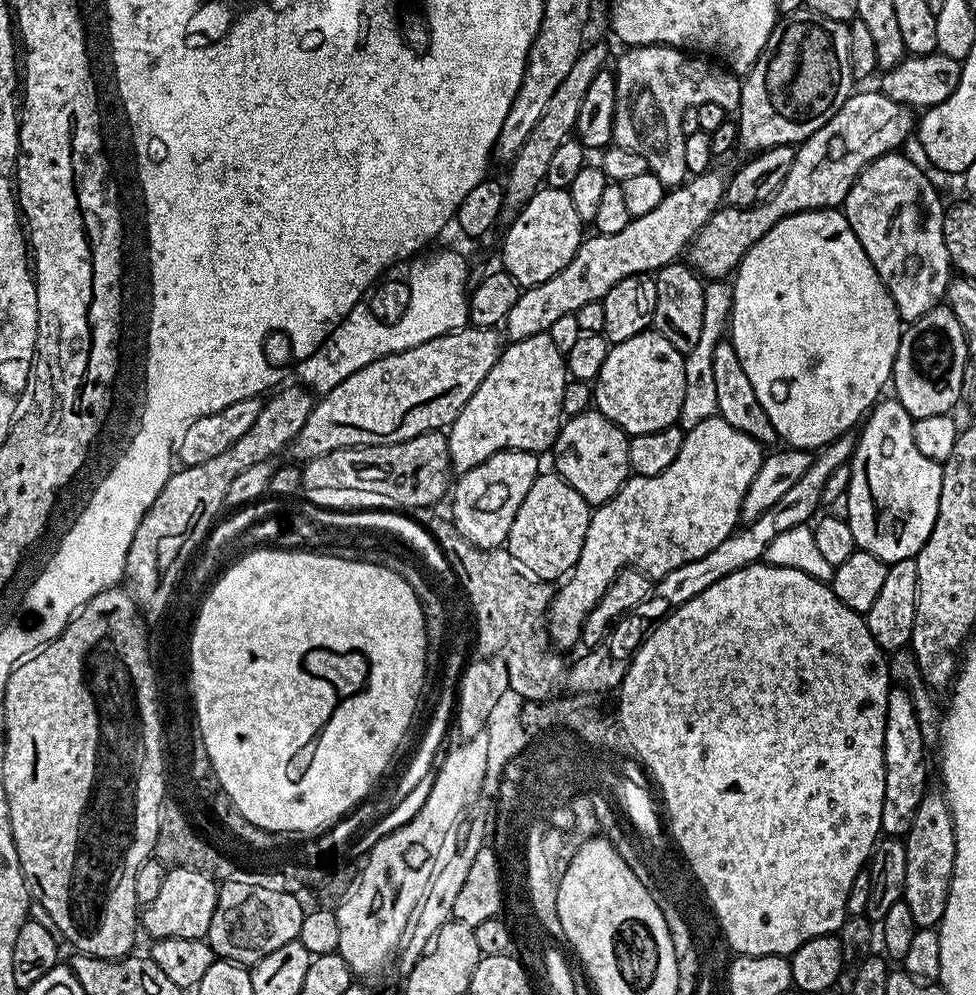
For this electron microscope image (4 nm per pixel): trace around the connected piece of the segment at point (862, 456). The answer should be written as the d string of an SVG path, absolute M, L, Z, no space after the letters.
M895 398L882 401L870 414L862 432L857 435L852 453L851 482L846 493L847 522L853 531L859 551L874 554L884 563L915 559L925 545L937 521L938 503L942 492L943 465L922 454L914 443L912 416Z

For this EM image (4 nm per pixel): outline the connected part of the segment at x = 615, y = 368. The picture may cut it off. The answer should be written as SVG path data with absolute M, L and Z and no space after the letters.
M655 330L639 332L626 342L618 342L609 347L606 362L594 381L594 408L610 422L617 424L629 437L650 434L654 430L673 427L680 419L682 398L686 394L685 353L679 352L662 334Z

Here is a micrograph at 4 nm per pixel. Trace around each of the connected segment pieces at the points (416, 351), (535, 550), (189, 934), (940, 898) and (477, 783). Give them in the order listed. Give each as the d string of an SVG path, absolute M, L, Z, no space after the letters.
M465 326L457 328L454 332L442 334L438 338L430 338L430 342L422 342L422 346L395 352L370 362L370 366L362 366L362 370L338 382L334 390L323 393L313 403L305 425L291 442L291 459L296 462L307 462L339 448L397 444L423 432L439 432L447 429L458 418L466 402L470 402L474 390L482 386L486 374L490 374L490 370L498 362L502 351L498 333L496 328Z
M555 470L541 471L526 498L522 498L518 514L514 514L514 526L510 526L506 541L507 550L533 574L538 574L538 578L549 582L559 581L567 577L582 554L592 514L593 509L586 498L582 498L570 482L563 480Z
M168 868L164 874L162 890L158 898L146 905L142 912L142 928L156 940L166 938L205 939L210 930L210 920L214 918L217 881L211 876L189 868Z
M925 791L922 802L912 819L907 836L903 837L906 850L906 886L904 901L910 906L917 928L936 928L946 914L946 902L952 885L952 871L956 857L954 822L943 791Z
M484 734L465 739L435 769L433 786L429 797L423 802L421 810L414 818L394 830L388 837L382 838L366 855L368 865L359 869L356 881L346 890L342 902L334 909L338 918L338 951L348 964L348 969L357 977L368 976L376 972L399 949L420 900L426 894L434 874L446 859L450 846L458 839L458 829L465 819L464 808L473 807L472 799L484 788L486 778L487 738Z

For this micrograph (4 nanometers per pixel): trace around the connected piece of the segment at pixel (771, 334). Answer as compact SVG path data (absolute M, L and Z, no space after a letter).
M823 208L813 212L799 212L793 216L782 218L740 259L740 267L734 273L732 286L732 315L730 317L730 342L742 361L742 367L750 382L754 382L754 394L758 394L758 402L762 402L762 410L770 422L774 422L777 437L787 447L816 450L836 440L838 437L851 433L856 419L875 402L880 391L889 387L892 379L894 358L898 354L898 342L902 331L902 321L894 306L894 298L886 290L882 278L878 278L878 270L866 258L866 250L862 250L862 242L858 242L858 234L850 226L843 211L834 208Z

